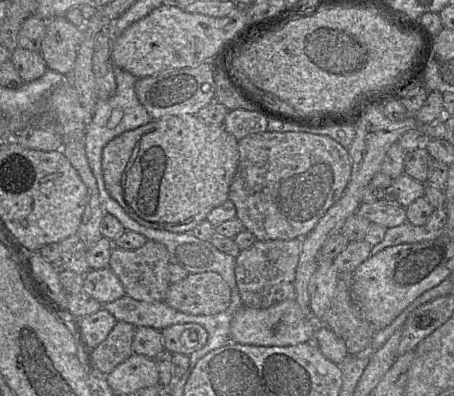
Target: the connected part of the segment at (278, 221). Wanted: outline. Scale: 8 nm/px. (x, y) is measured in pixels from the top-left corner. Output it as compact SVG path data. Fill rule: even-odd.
M266 131L239 140L238 150L238 166L228 199L235 205L236 218L257 241L293 240L307 236L327 210L341 198L351 175L348 150L325 135Z

